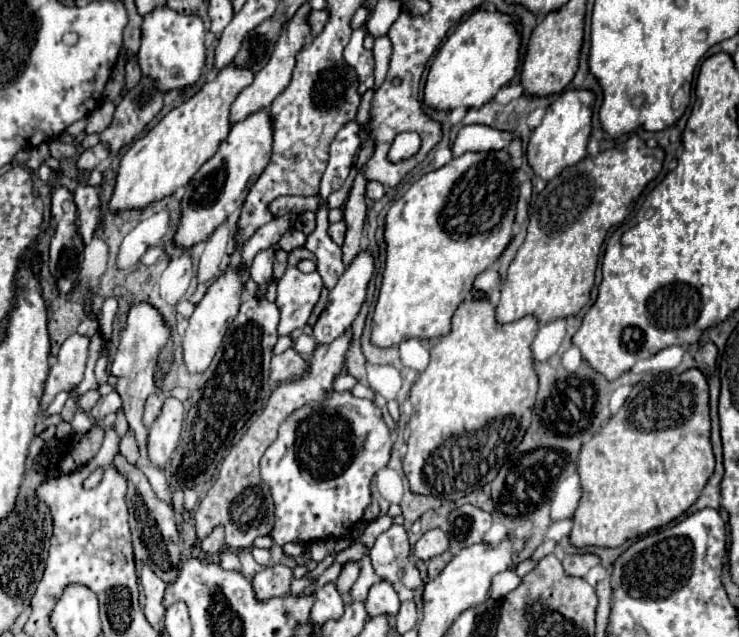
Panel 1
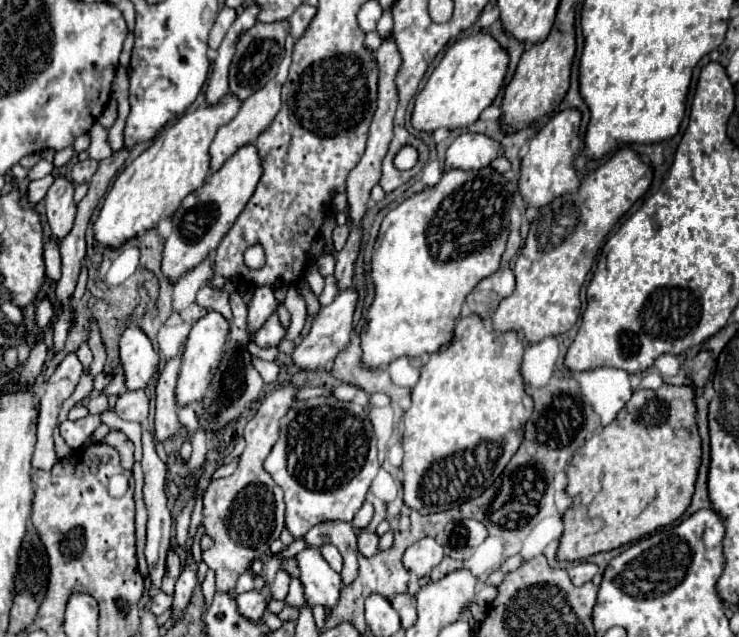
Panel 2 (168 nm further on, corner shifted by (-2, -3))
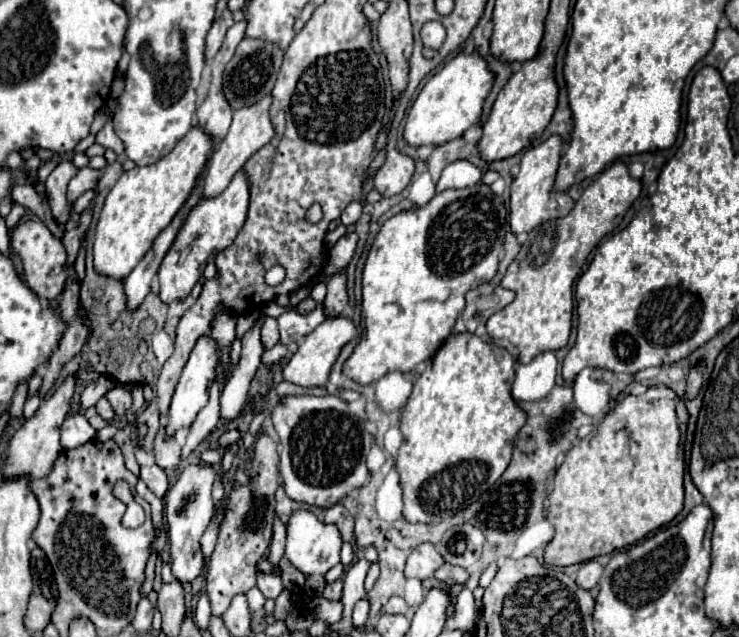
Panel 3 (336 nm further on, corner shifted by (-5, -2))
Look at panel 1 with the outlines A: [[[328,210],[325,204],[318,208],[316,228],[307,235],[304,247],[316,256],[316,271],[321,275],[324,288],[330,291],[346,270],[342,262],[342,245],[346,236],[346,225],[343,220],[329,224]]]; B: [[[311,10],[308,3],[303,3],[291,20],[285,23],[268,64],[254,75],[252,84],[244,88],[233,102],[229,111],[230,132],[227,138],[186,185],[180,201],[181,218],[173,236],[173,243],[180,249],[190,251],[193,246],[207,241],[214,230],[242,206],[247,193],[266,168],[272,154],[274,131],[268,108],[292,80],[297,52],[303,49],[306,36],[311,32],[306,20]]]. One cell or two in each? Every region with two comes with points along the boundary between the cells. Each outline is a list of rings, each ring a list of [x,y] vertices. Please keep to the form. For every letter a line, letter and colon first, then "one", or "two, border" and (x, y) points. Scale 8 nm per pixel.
A: two, border (329, 224), (327, 236), (341, 247)
B: two, border (267, 110), (260, 109), (255, 111), (230, 127)

